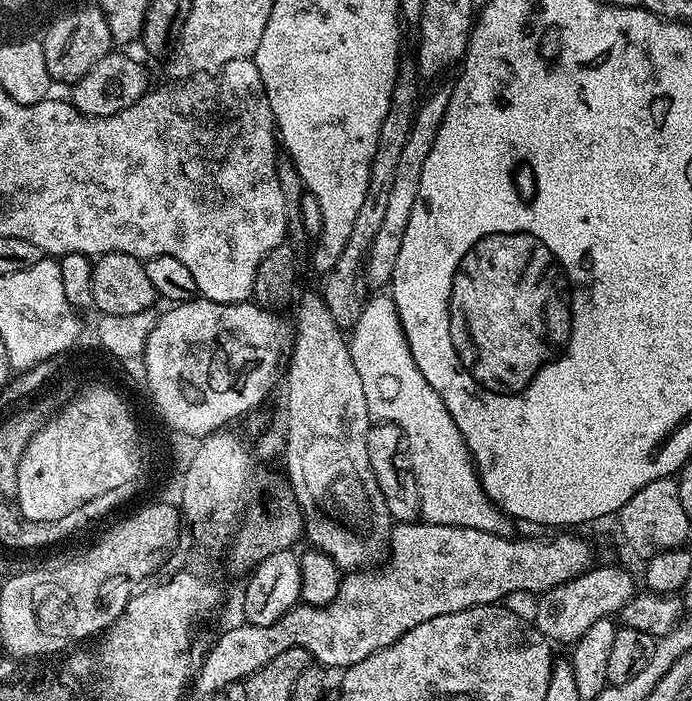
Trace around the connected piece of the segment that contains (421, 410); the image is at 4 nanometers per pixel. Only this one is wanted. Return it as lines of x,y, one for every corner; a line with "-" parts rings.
369,295
365,299
361,316
351,329
348,349
354,370
358,370
358,378
362,378
366,406
373,417
396,424
408,440
408,453
420,499
419,515
429,524
511,533
513,521
484,492
476,464
458,426
454,426
454,418
450,418
442,398
438,398
438,390
422,378
422,370
418,370
414,354
410,354
391,295

